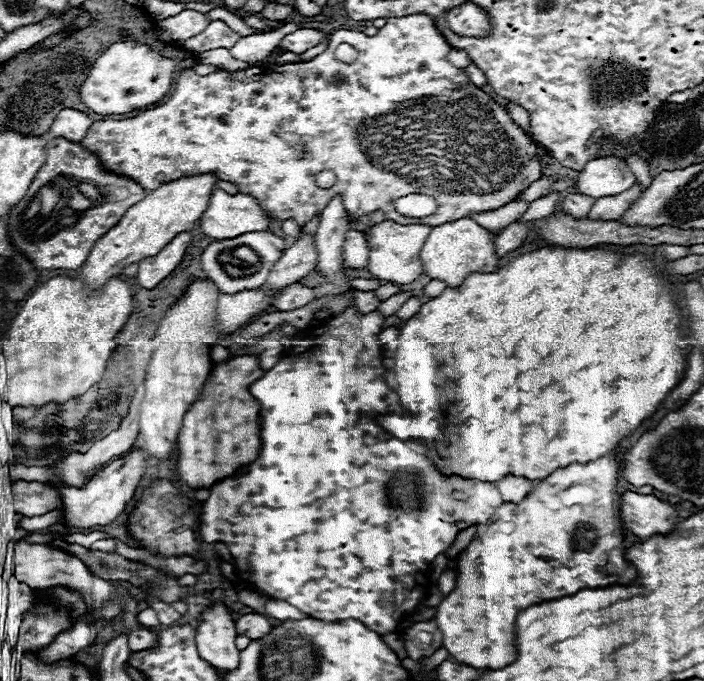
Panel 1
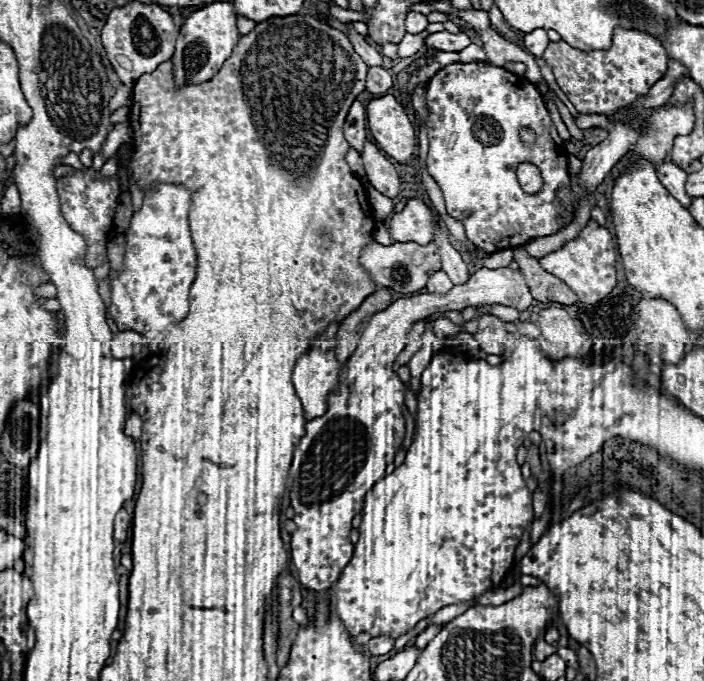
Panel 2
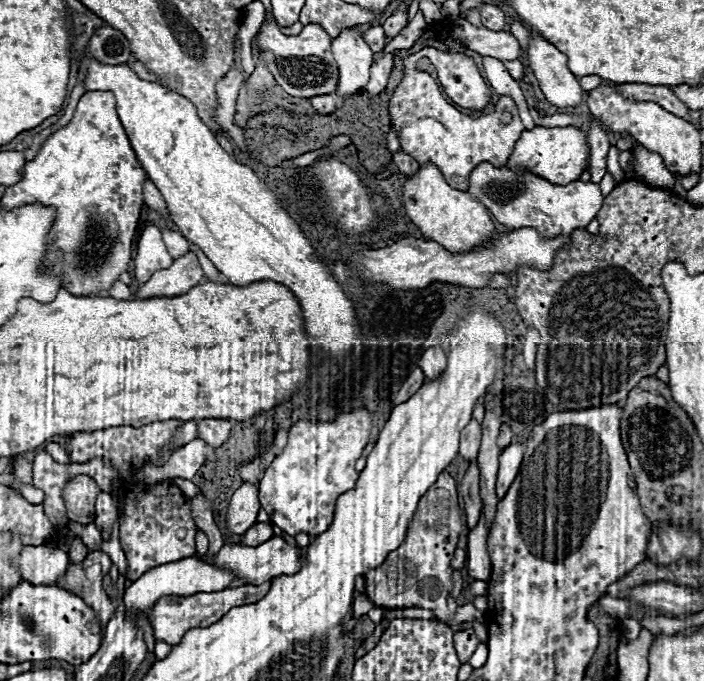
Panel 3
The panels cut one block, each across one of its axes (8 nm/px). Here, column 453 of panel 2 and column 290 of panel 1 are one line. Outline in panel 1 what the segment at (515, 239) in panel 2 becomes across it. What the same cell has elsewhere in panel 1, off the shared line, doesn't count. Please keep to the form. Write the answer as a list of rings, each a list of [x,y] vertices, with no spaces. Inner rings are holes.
[[[412,14],[412,16],[402,16],[402,18],[388,18],[386,26],[378,30],[376,36],[366,36],[362,32],[354,30],[338,30],[330,36],[328,48],[316,56],[310,62],[298,62],[298,64],[266,64],[266,66],[254,66],[238,72],[226,72],[218,70],[208,76],[198,76],[192,68],[180,70],[180,76],[174,82],[174,88],[168,94],[168,100],[162,102],[156,108],[144,110],[132,118],[126,120],[96,120],[92,122],[88,134],[82,140],[82,146],[90,150],[92,154],[98,154],[98,160],[102,162],[104,170],[114,170],[114,174],[122,174],[124,178],[134,178],[140,186],[146,186],[146,190],[156,190],[160,184],[176,180],[180,176],[190,176],[190,174],[204,174],[204,172],[214,172],[220,180],[234,182],[240,192],[254,196],[260,206],[270,214],[272,220],[288,220],[294,218],[300,226],[306,224],[314,214],[320,214],[322,208],[334,198],[342,196],[344,206],[350,216],[360,216],[360,214],[370,214],[374,210],[382,210],[388,220],[394,220],[398,224],[424,224],[424,226],[440,226],[442,222],[454,222],[458,218],[466,218],[470,212],[484,212],[484,210],[496,210],[504,204],[508,204],[514,196],[518,196],[522,190],[526,190],[532,182],[540,178],[540,162],[536,158],[536,146],[526,138],[526,134],[510,120],[506,110],[494,102],[488,94],[484,94],[480,88],[474,84],[466,84],[466,74],[462,70],[456,70],[448,62],[448,42],[436,28],[430,16],[426,14]],[[338,44],[350,44],[358,50],[358,58],[354,64],[344,64],[334,60],[334,50]],[[334,76],[342,76],[342,82],[332,82]],[[320,170],[332,170],[336,174],[336,184],[332,188],[318,188],[314,178]],[[406,194],[430,194],[438,202],[438,210],[426,218],[406,218],[396,212],[394,200],[402,198]]]

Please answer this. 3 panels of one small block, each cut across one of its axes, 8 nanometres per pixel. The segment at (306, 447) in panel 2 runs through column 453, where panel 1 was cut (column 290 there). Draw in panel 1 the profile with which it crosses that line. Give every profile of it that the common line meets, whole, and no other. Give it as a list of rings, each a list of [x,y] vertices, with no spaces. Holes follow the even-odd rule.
[[[294,284],[288,290],[284,290],[284,294],[274,302],[274,308],[280,310],[280,312],[286,312],[286,310],[302,308],[312,300],[314,300],[314,290],[312,288],[302,286],[302,284]]]

